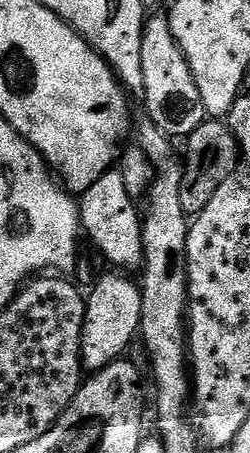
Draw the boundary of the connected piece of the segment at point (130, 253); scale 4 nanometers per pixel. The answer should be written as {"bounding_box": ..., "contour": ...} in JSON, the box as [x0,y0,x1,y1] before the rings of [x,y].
{"bounding_box":[79,169,143,270],"contour":[[[115,169],[108,171],[86,188],[82,195],[83,199],[79,201],[80,226],[86,238],[88,235],[106,259],[119,266],[116,268],[136,270],[143,261],[142,216],[137,213],[133,196],[125,189],[122,174]]]}

